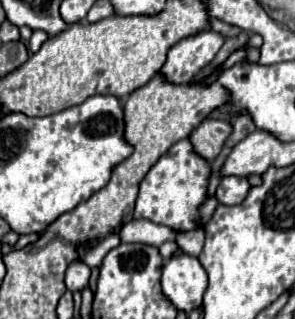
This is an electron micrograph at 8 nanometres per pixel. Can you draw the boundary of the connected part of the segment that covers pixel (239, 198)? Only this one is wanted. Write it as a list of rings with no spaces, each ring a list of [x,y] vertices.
[[[224,177],[218,185],[216,199],[224,205],[240,205],[250,191],[250,183],[244,177]]]

